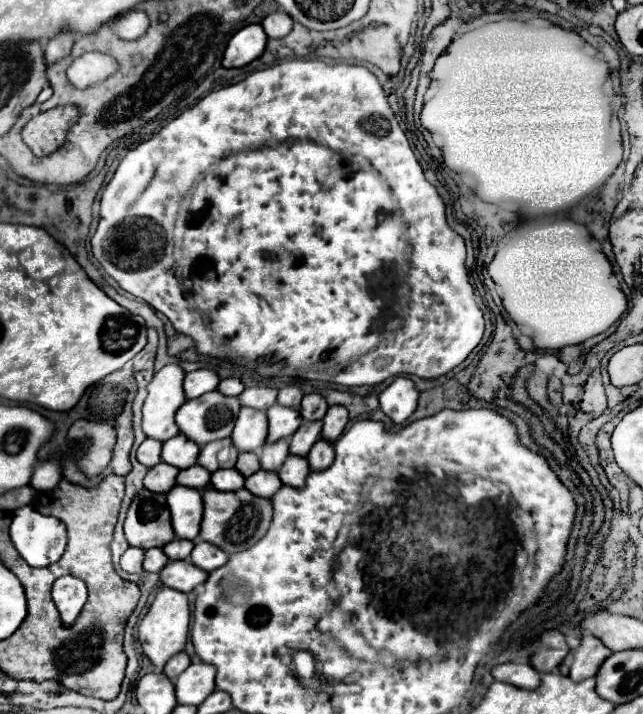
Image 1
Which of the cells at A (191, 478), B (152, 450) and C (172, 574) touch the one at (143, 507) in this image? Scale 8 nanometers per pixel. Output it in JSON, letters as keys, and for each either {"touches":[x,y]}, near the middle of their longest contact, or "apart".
{"A":"apart","B":"apart","C":"apart"}

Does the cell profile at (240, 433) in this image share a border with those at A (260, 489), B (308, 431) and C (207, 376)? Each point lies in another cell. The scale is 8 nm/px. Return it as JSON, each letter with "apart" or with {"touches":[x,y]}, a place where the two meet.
{"A":"apart","B":"apart","C":"apart"}

